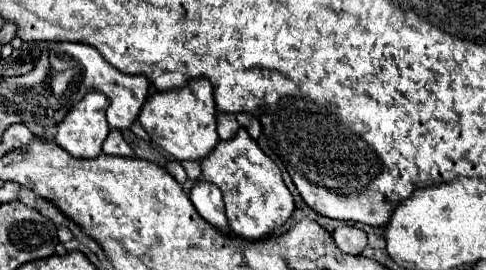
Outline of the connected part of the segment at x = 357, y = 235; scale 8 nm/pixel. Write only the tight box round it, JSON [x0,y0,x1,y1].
[333,226,367,254]

